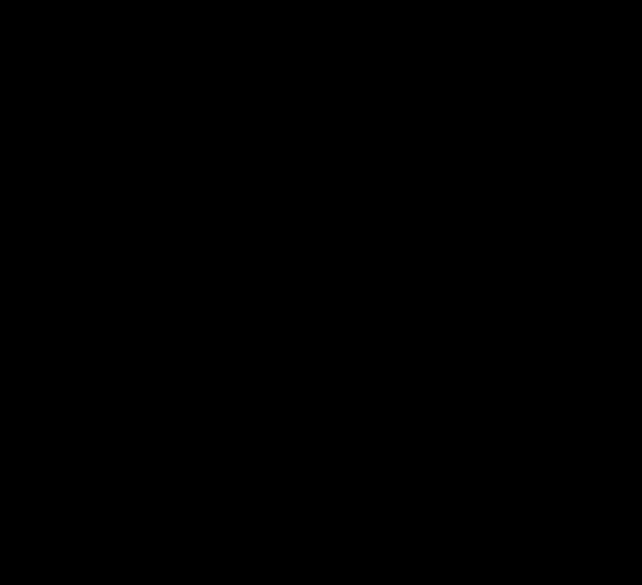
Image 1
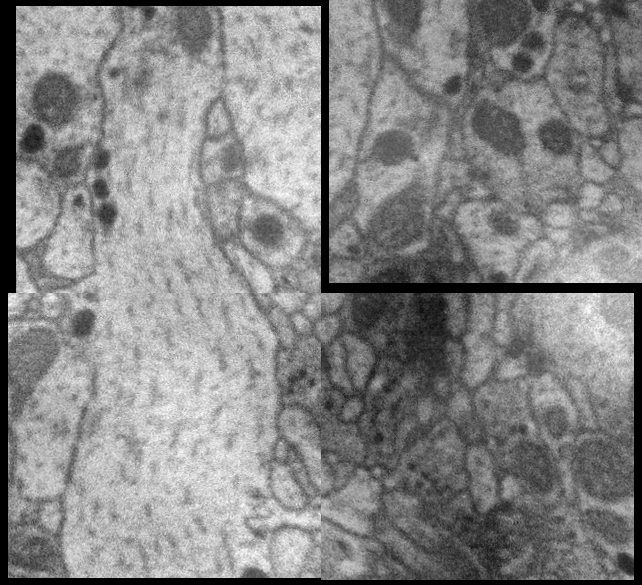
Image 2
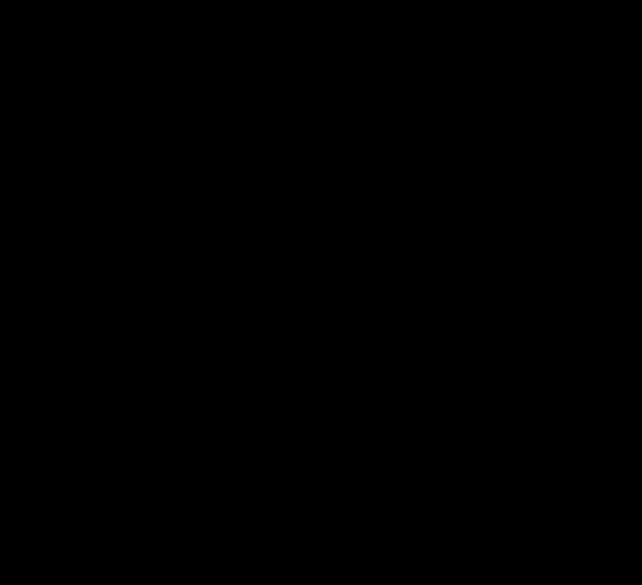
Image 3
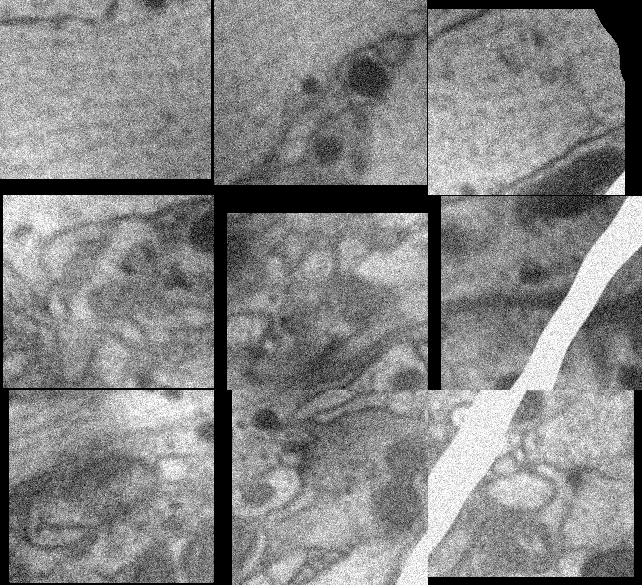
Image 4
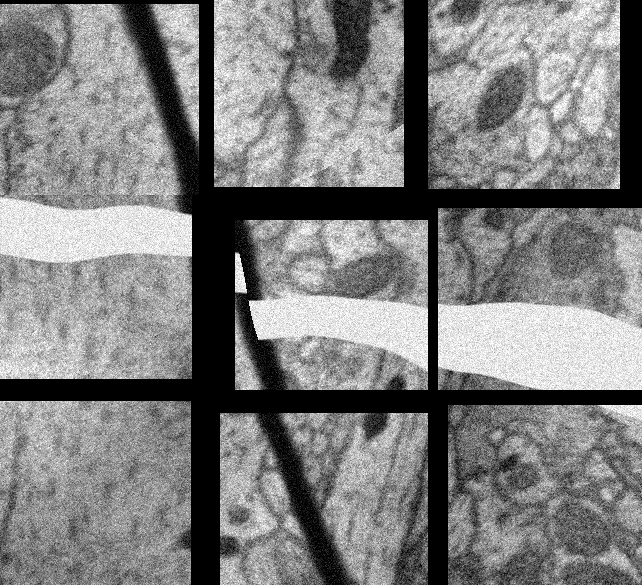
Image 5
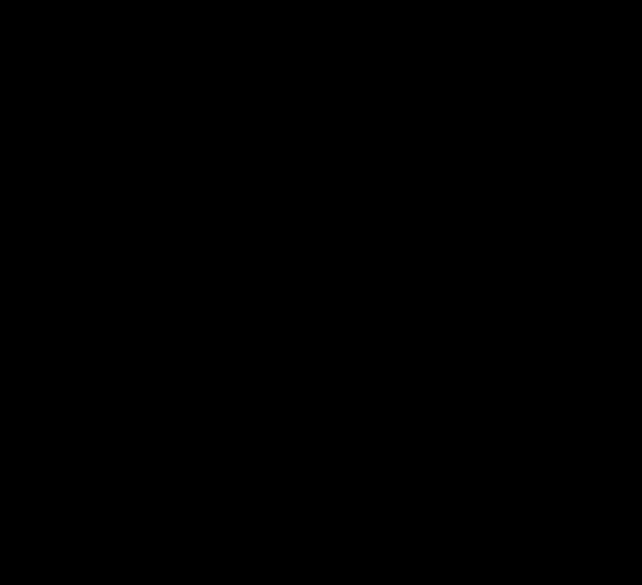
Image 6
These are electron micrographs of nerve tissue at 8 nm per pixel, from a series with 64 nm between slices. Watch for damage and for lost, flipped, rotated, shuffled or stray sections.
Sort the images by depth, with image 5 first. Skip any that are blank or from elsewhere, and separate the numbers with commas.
5, 4, 2

